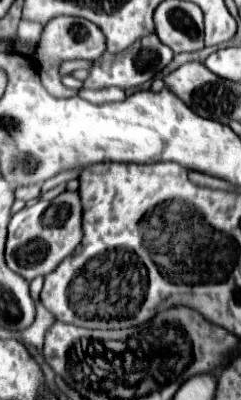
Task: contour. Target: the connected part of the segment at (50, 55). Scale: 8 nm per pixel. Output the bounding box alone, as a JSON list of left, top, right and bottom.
[34,16,106,96]

